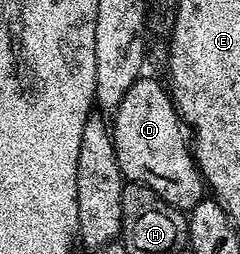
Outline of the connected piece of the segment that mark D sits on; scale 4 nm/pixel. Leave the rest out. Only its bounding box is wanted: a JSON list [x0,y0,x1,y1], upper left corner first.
[110,77,206,213]

